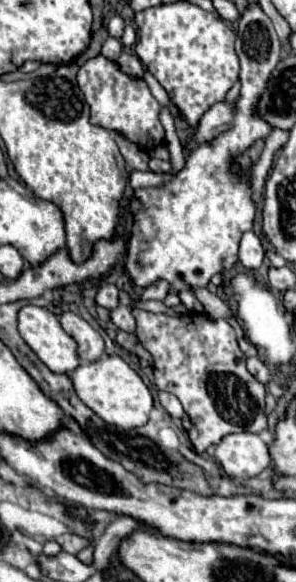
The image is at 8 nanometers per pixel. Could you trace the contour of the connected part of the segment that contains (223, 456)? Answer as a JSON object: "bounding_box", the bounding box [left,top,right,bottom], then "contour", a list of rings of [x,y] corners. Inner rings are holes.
{"bounding_box":[216,433,270,479],"contour":[[[232,433],[226,435],[216,447],[216,459],[222,469],[232,477],[250,479],[270,467],[268,445],[256,433]]]}

